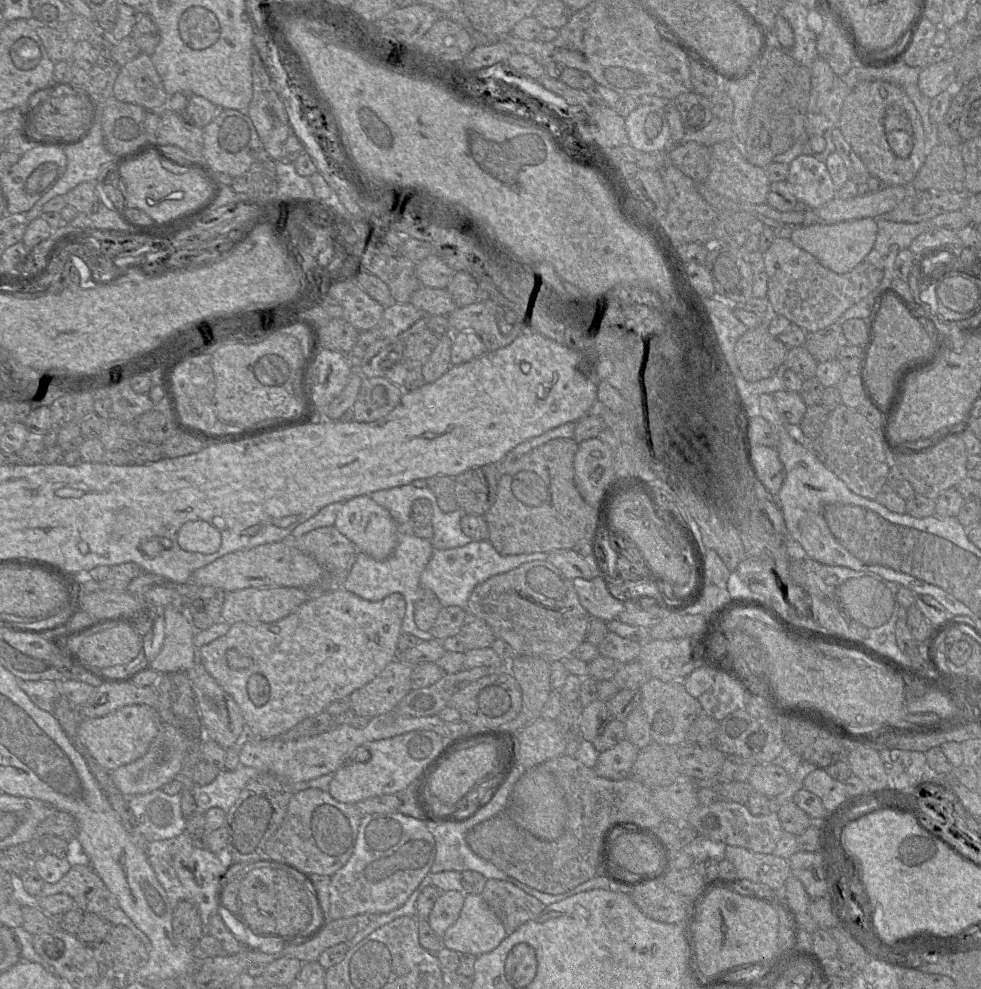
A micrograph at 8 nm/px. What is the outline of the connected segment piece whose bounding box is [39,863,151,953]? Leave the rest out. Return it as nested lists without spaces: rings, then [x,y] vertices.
[[[89,863],[71,866],[69,871],[56,883],[45,882],[39,897],[51,896],[57,893],[69,895],[74,900],[76,908],[95,913],[107,919],[113,925],[127,926],[137,937],[142,940],[149,953],[151,946],[149,937],[137,928],[132,920],[124,913],[115,896],[108,890],[100,877],[93,871]]]

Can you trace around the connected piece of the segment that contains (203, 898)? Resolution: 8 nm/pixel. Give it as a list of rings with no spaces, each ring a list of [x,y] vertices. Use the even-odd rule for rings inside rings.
[[[186,832],[174,838],[148,842],[146,855],[157,880],[167,894],[171,907],[175,908],[182,900],[194,903],[204,924],[205,934],[209,918],[217,913],[220,906],[216,890],[219,876],[227,861],[225,856],[194,847],[190,835]]]

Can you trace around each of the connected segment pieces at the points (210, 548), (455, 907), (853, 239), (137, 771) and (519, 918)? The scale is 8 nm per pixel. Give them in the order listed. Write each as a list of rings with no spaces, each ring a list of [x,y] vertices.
[[[206,521],[185,523],[178,532],[179,546],[186,552],[210,555],[222,543],[221,531]]]
[[[460,891],[440,892],[428,917],[431,929],[442,937],[445,931],[458,919],[464,905],[465,893]]]
[[[861,218],[835,224],[813,223],[794,227],[790,239],[827,269],[845,274],[864,261],[874,246],[876,236],[877,219]]]
[[[162,723],[147,752],[136,761],[111,771],[112,781],[124,796],[141,795],[161,789],[180,772],[187,748],[186,734],[179,728]]]
[[[488,879],[480,895],[501,920],[507,935],[538,917],[546,907],[535,897],[504,880]]]

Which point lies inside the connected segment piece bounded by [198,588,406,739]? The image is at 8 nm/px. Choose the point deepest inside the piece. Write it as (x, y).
(281, 673)

